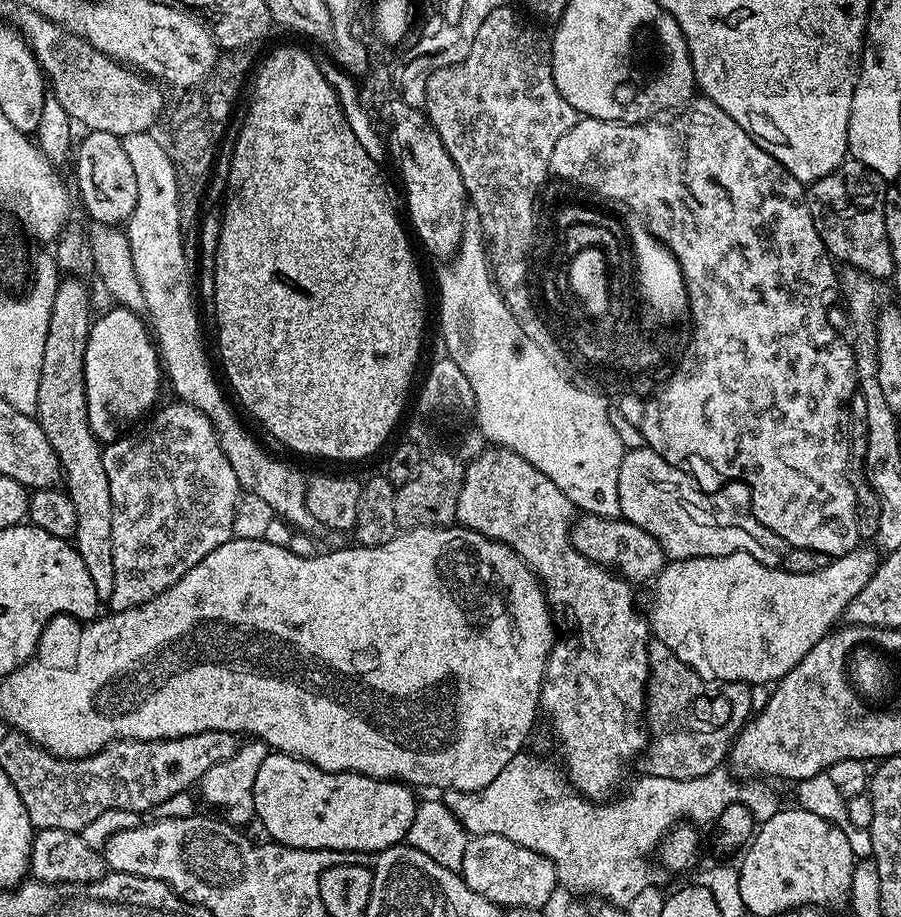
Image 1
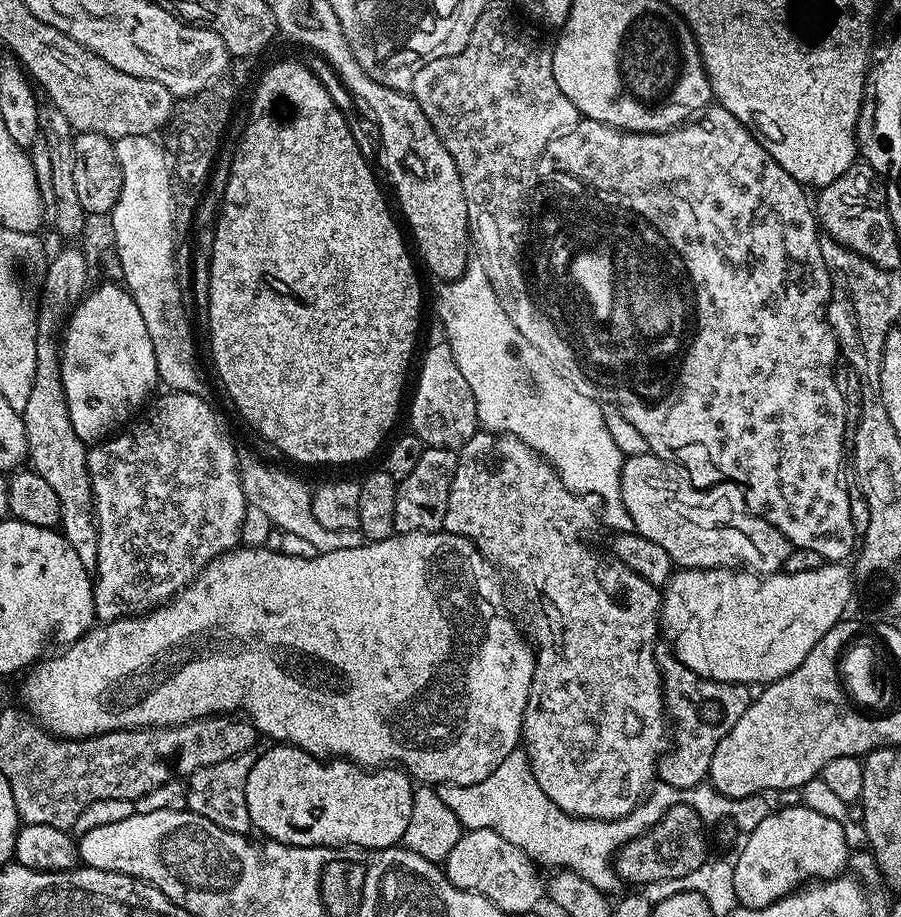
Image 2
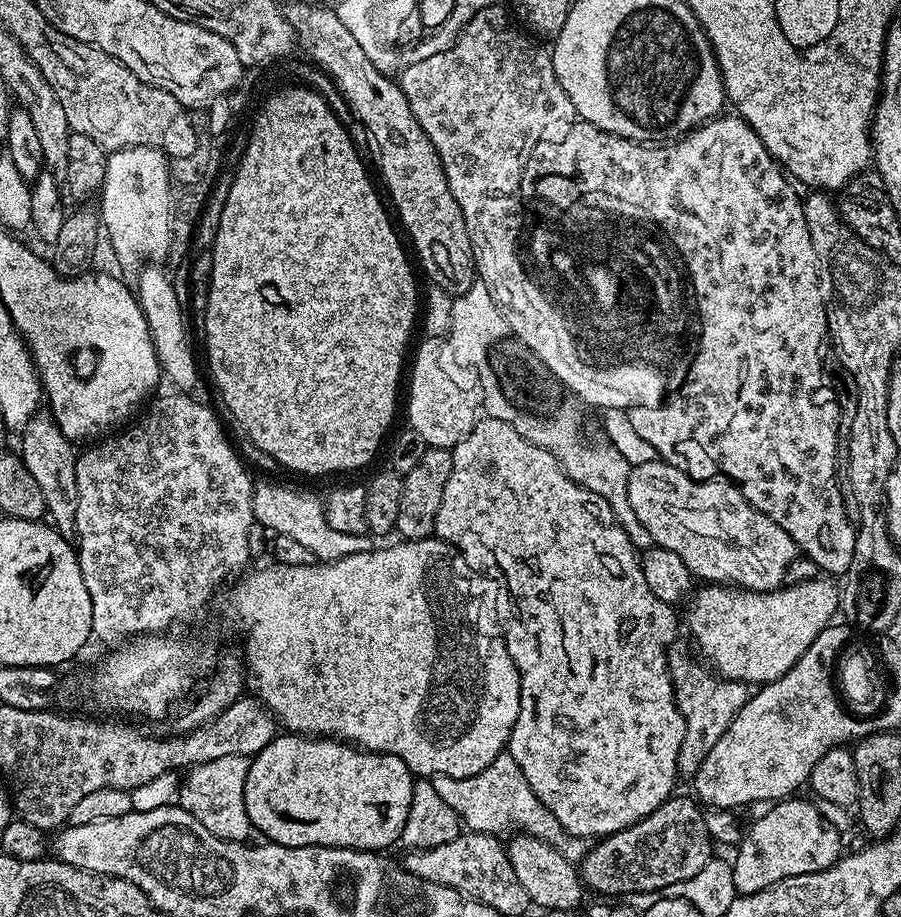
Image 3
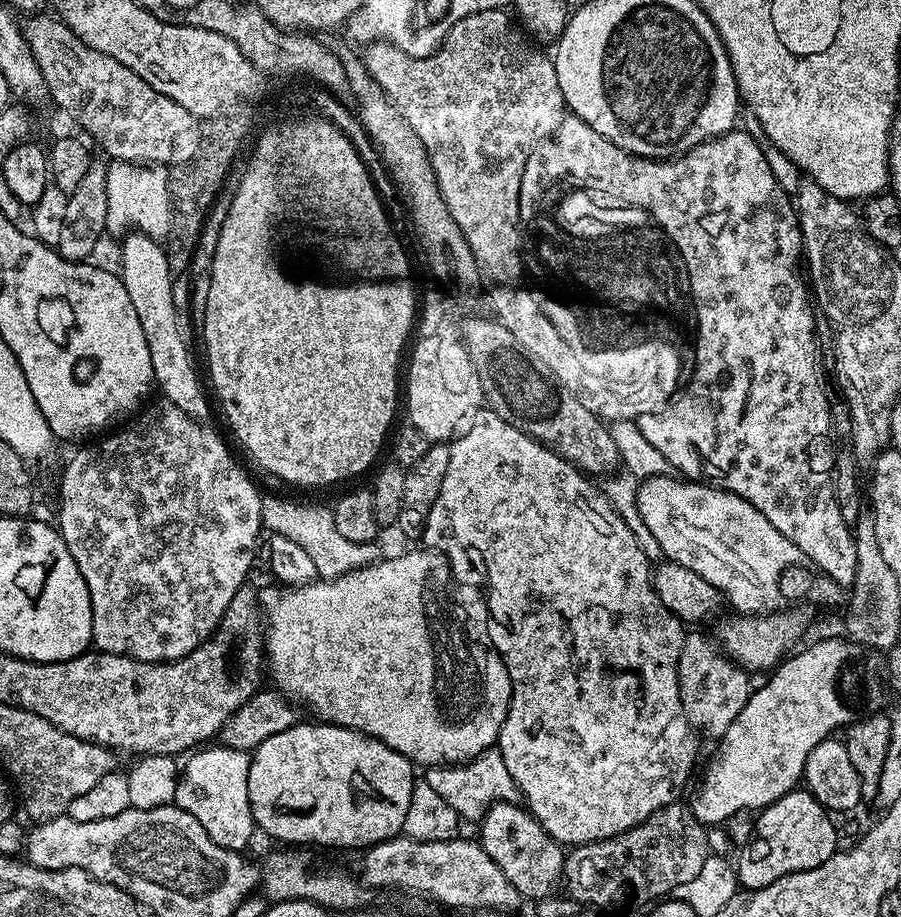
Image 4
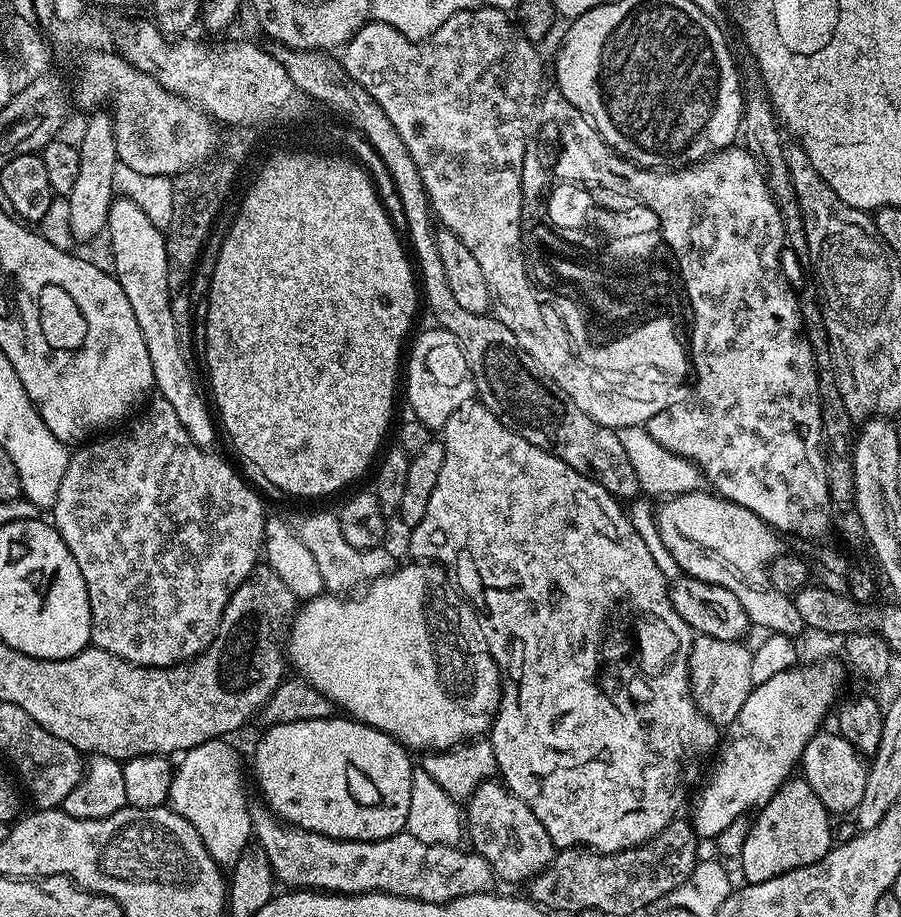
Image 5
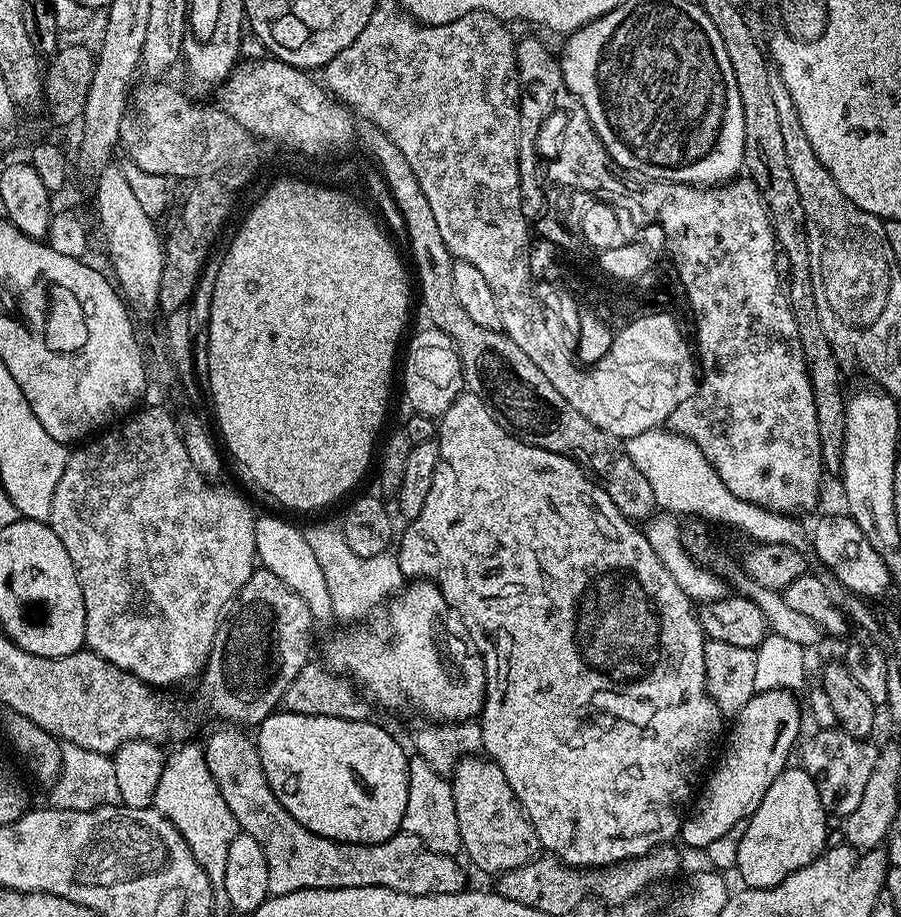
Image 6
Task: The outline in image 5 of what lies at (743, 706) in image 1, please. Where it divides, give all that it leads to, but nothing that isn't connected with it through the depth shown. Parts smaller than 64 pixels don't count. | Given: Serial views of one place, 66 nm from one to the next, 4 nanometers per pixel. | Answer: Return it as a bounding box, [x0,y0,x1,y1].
[688,634,753,726]

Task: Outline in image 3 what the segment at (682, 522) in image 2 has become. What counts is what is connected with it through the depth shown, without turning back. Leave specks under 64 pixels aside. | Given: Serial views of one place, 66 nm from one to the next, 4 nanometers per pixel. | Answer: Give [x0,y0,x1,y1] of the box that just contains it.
[629,458,798,592]

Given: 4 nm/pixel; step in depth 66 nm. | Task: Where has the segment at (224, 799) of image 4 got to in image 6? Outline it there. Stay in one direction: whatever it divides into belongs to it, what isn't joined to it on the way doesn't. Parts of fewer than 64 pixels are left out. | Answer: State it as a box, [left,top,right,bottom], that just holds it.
[152,743,238,869]

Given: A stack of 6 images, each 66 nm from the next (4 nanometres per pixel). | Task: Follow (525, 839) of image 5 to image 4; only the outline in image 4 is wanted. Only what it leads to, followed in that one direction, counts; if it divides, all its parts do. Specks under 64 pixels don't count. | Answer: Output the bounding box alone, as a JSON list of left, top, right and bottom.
[478,802,565,901]

